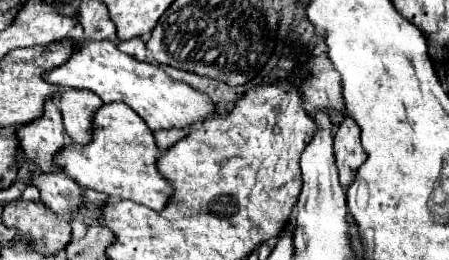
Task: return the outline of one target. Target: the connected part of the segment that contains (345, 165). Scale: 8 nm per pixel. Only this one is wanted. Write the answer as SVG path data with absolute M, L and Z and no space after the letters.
M346 117L338 127L334 137L334 155L340 171L340 183L348 187L356 177L356 169L366 161L366 151L360 143L360 127L352 117Z

